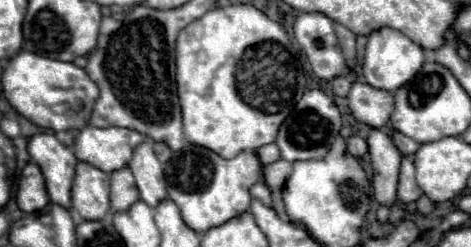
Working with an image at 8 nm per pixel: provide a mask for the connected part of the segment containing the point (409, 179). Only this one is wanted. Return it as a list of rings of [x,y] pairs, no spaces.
[[[402,158],[400,166],[400,182],[398,182],[398,200],[400,202],[416,202],[422,196],[422,190],[418,188],[414,180],[414,162],[410,158]]]

